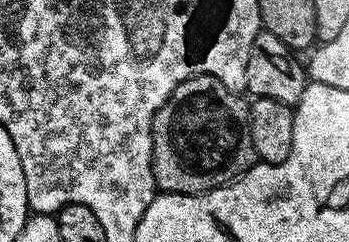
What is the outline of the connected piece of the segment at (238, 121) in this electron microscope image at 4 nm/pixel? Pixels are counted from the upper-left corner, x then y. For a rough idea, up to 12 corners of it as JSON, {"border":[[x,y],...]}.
{"border":[[181,80],[153,118],[153,182],[201,195],[254,166],[248,102]]}

